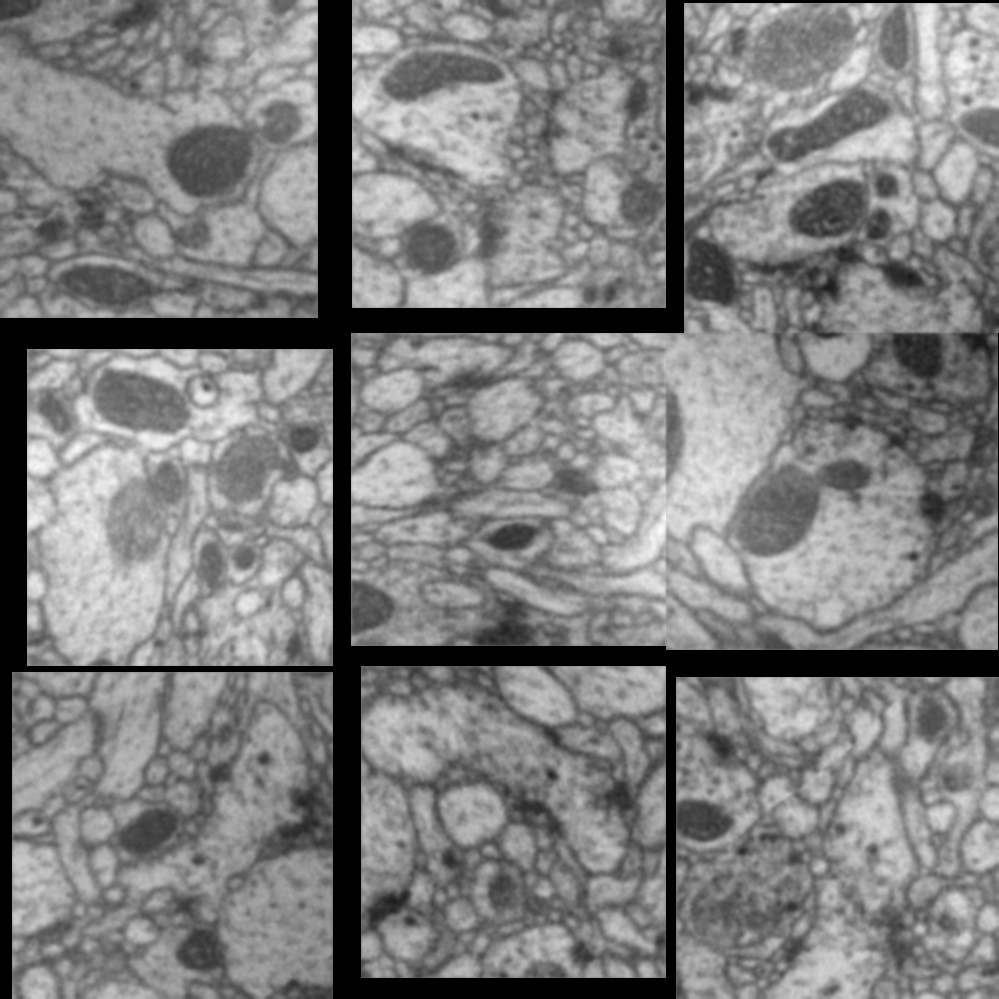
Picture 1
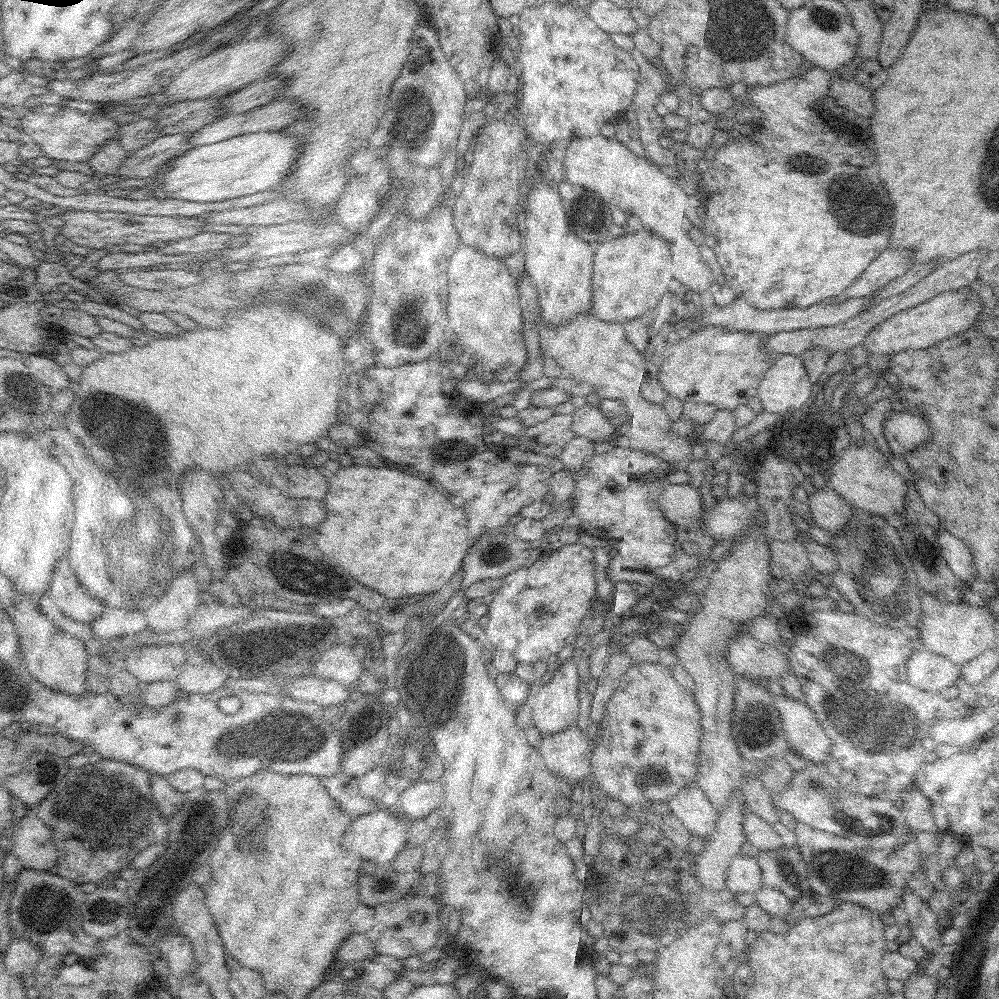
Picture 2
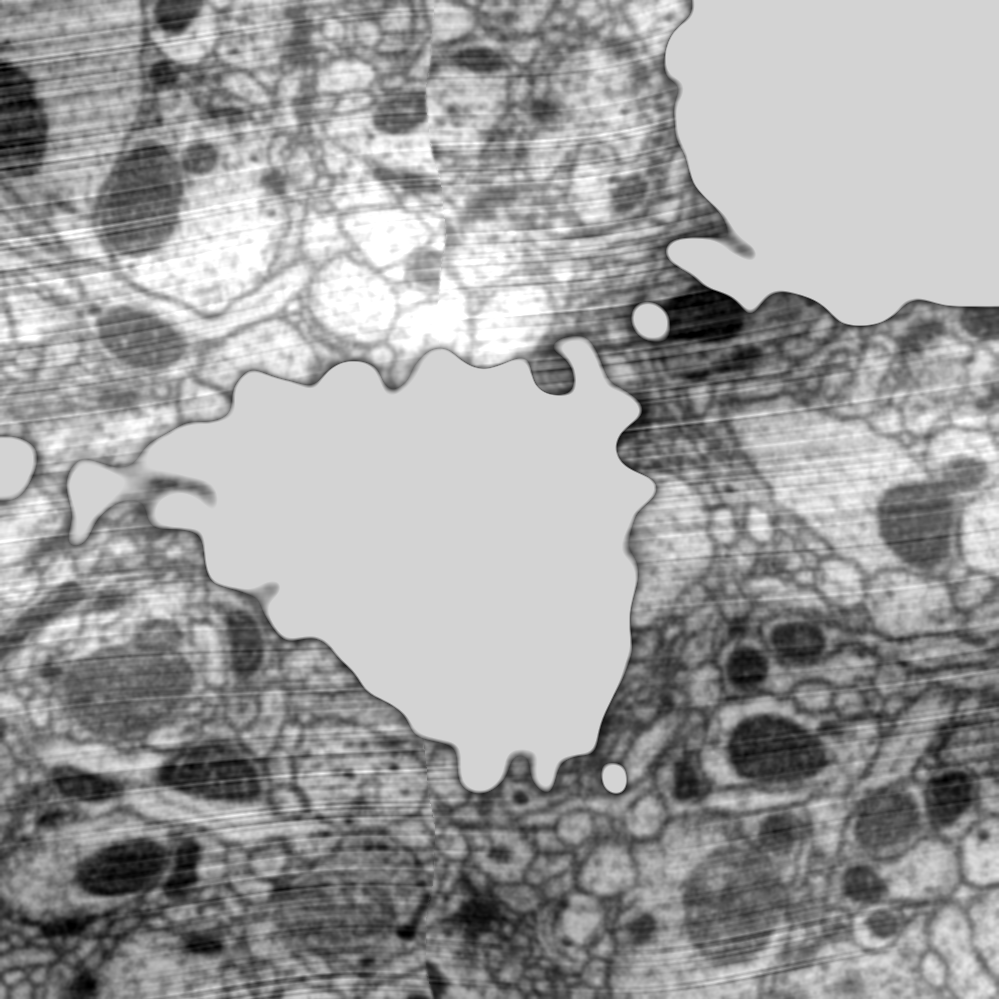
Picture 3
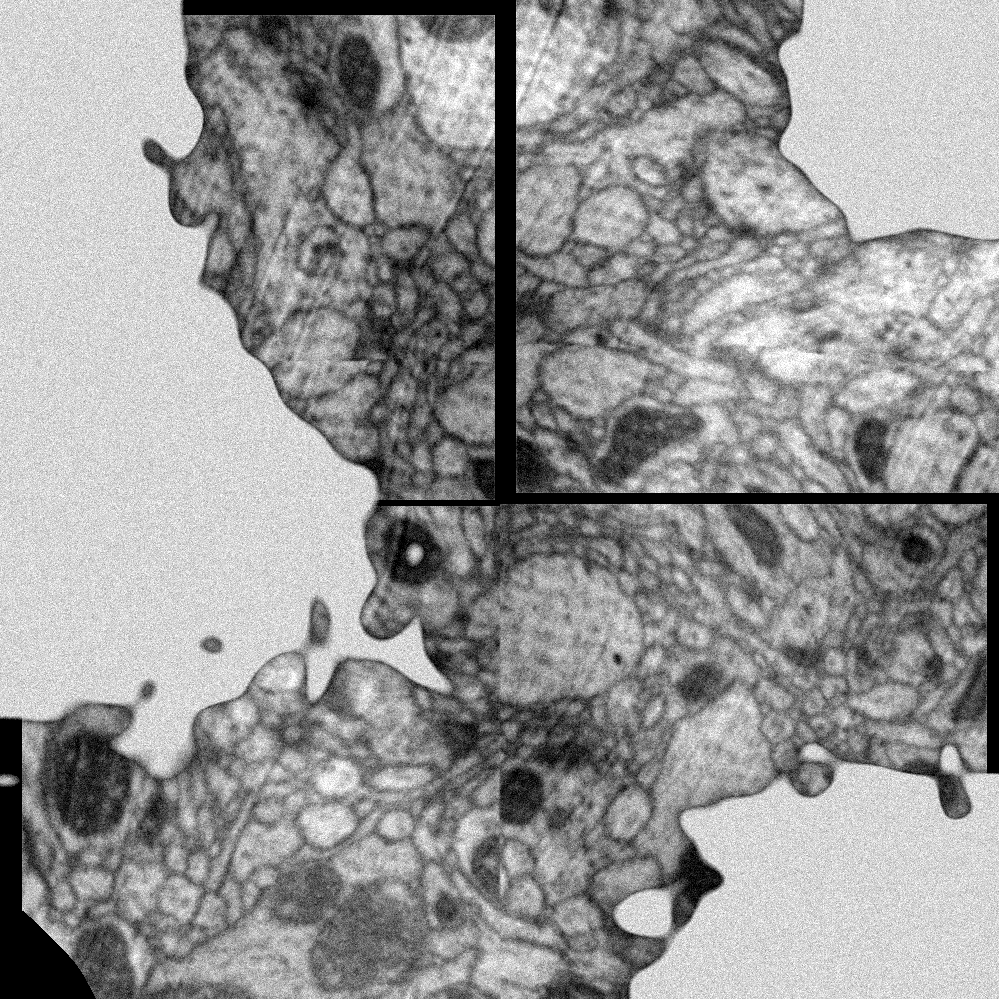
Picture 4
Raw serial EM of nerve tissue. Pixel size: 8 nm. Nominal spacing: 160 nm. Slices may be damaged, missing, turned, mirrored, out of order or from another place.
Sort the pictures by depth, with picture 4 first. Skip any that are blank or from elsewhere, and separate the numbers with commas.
4, 3, 1, 2

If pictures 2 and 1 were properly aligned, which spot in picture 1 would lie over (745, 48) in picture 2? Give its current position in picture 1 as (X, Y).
(913, 367)

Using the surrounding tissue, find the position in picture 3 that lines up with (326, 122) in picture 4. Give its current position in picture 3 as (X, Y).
(148, 389)

